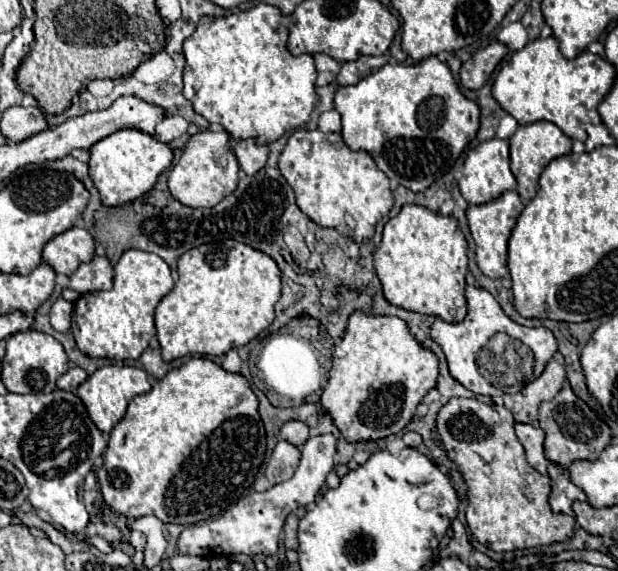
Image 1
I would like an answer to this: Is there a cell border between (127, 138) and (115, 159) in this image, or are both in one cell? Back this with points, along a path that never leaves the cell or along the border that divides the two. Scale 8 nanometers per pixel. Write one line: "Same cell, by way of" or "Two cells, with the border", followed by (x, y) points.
Same cell, by way of (112, 147)

